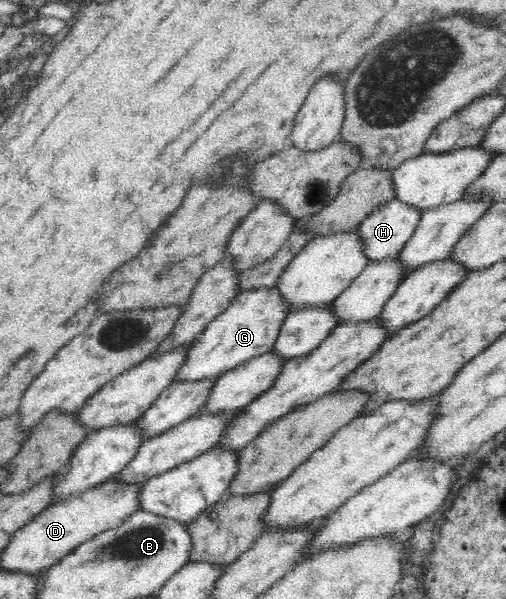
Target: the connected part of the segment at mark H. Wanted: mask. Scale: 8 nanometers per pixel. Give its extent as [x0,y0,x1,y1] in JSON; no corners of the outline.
[354,199,420,262]

